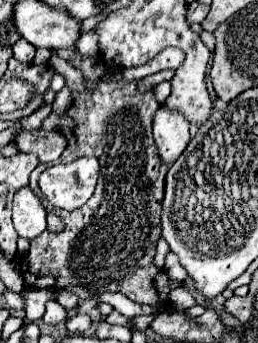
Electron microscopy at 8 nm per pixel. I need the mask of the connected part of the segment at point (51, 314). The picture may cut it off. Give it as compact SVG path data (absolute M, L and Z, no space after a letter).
M49 300L47 302L47 308L45 308L45 316L43 316L43 322L49 324L49 326L55 326L57 320L67 320L67 310L57 302L57 300Z

